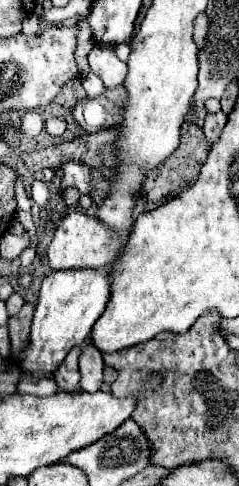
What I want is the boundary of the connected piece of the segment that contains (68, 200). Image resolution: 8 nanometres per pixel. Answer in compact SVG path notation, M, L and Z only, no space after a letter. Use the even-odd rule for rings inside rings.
M68 186L68 188L62 190L62 200L64 200L66 208L74 208L74 206L78 206L80 196L82 196L82 192L80 192L78 188L74 188L74 186Z

